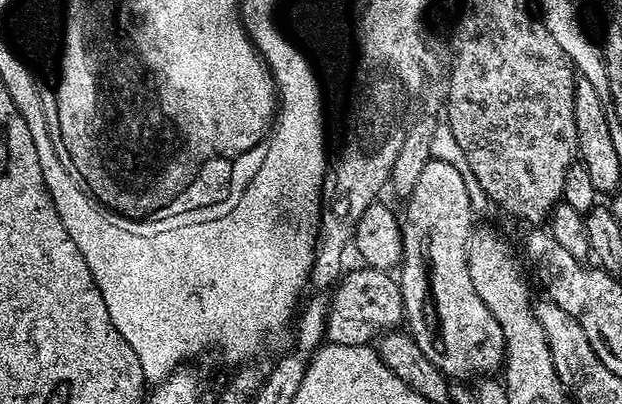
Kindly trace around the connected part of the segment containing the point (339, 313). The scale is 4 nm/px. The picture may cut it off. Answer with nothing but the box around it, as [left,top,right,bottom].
[325,265,406,346]

